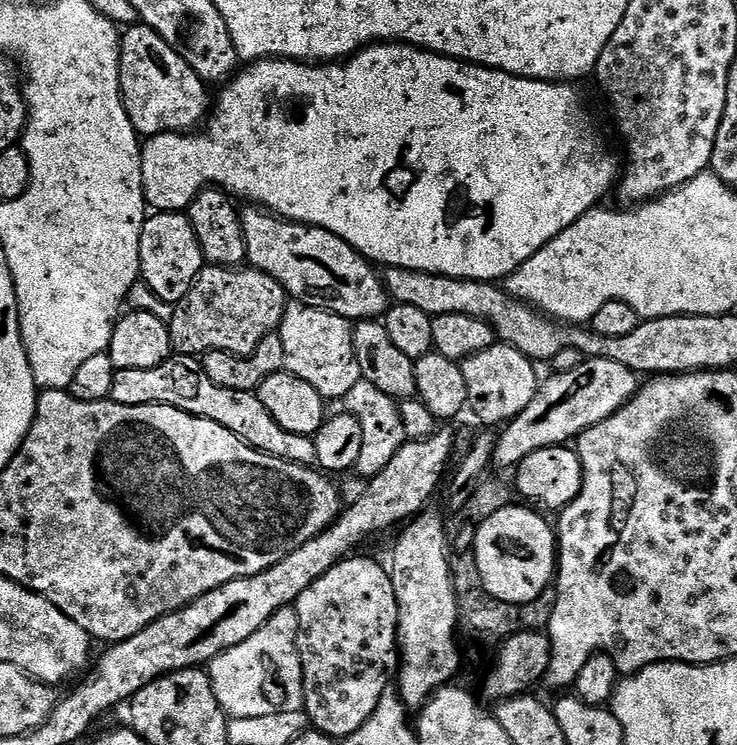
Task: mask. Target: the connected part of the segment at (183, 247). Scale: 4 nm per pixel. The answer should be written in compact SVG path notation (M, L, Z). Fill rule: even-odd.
M156 212L145 219L140 243L140 274L143 282L148 284L158 298L176 305L188 293L205 264L198 238L194 234L194 226L190 226L187 215Z

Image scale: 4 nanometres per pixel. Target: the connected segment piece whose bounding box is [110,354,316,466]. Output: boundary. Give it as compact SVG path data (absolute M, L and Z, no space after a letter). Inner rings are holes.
M173 354L166 362L150 370L117 370L114 386L110 386L110 398L122 406L174 406L183 412L218 422L218 426L226 426L226 430L233 432L239 440L245 440L250 447L260 452L288 460L292 464L316 464L316 442L313 437L282 430L282 426L270 418L270 410L262 406L256 392L226 390L210 382L203 363L195 356Z

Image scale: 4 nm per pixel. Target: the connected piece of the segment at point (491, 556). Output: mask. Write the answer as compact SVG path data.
M513 506L498 510L498 514L486 518L486 522L482 522L482 526L475 529L474 532L474 536L476 536L474 571L480 575L480 581L484 584L485 590L494 598L517 606L534 602L550 587L558 572L557 533L546 524L544 516L539 511L528 506L523 507Z

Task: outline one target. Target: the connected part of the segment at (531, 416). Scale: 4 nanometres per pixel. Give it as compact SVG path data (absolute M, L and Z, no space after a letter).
M601 356L585 358L581 364L574 366L574 370L552 372L548 374L548 377L545 375L541 379L540 389L534 394L530 406L526 406L526 410L522 410L522 414L518 414L518 418L514 418L499 429L496 437L496 449L492 455L495 467L512 470L538 450L558 448L575 441L576 437L582 435L587 428L610 418L622 406L626 406L626 402L630 402L630 398L634 398L637 387L637 373L620 365L619 362L610 362L610 358L602 358Z

